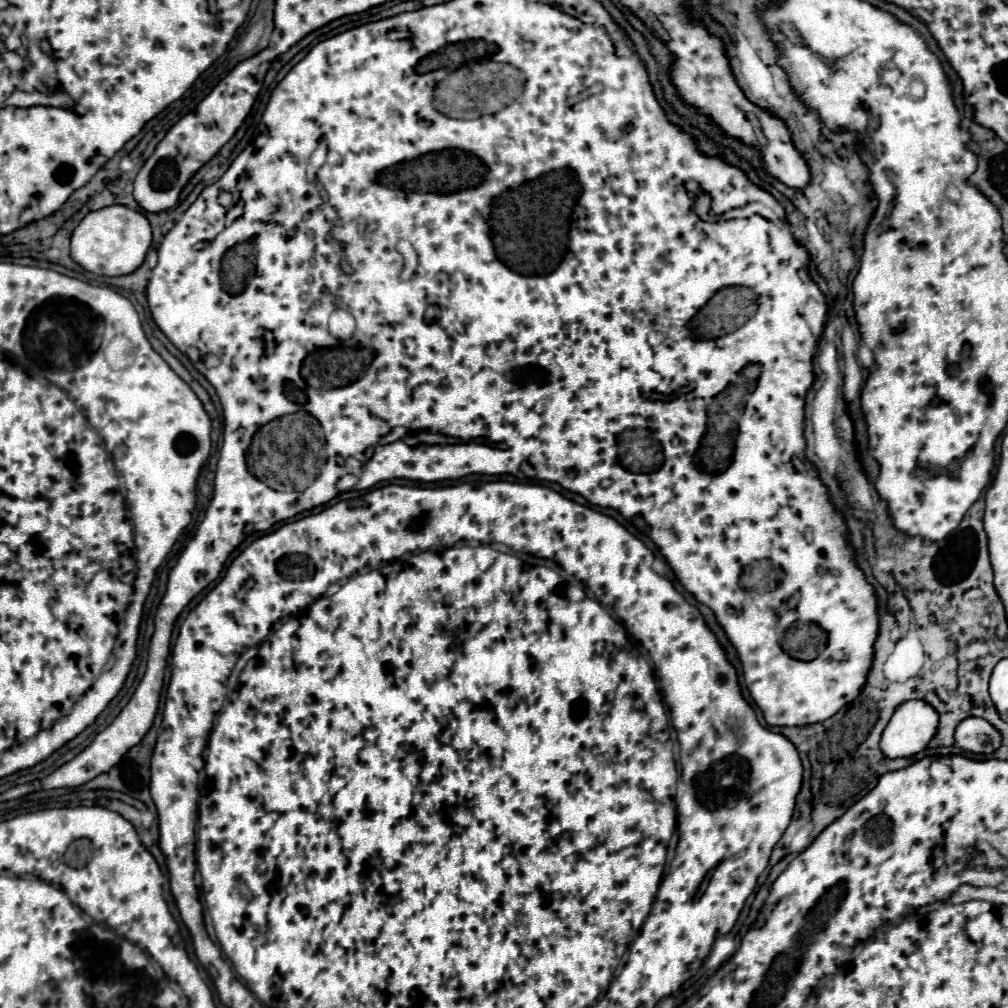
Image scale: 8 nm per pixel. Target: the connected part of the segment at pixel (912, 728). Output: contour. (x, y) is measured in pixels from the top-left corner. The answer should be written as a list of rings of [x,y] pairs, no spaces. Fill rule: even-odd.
[[[922,700],[900,704],[882,734],[880,750],[888,758],[912,758],[936,736],[938,720],[936,710]]]

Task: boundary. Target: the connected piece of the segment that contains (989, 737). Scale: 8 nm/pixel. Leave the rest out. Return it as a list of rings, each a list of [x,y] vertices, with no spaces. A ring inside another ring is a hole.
[[[966,718],[956,728],[956,746],[974,754],[992,754],[1002,744],[1002,734],[984,718]]]

